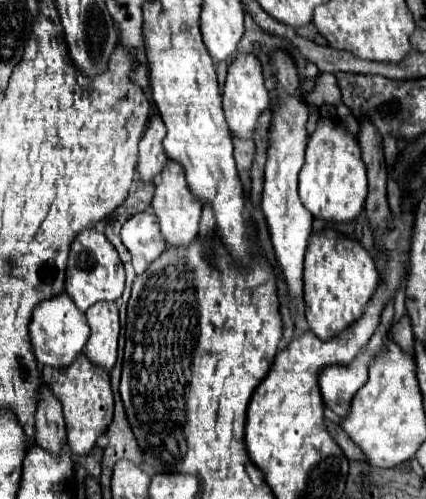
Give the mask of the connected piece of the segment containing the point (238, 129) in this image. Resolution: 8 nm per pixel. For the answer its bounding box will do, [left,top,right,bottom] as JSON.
[223,53,269,139]

